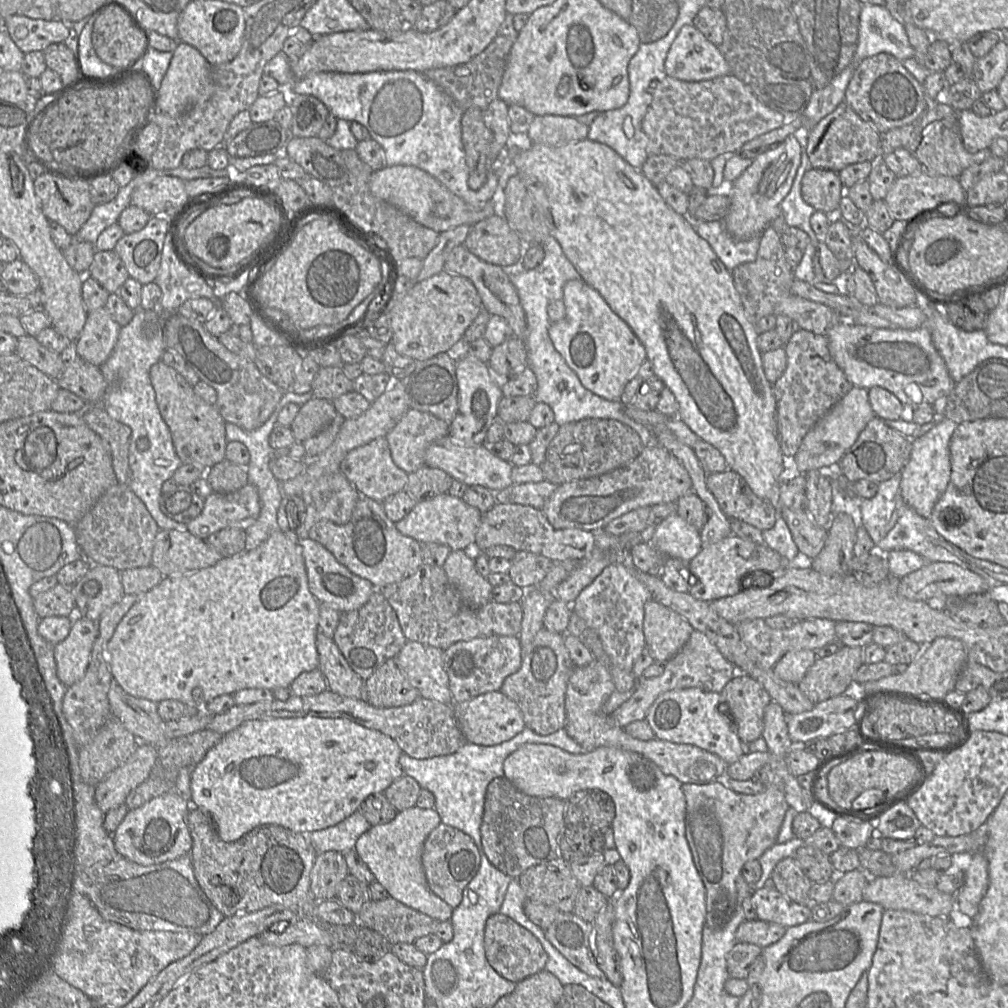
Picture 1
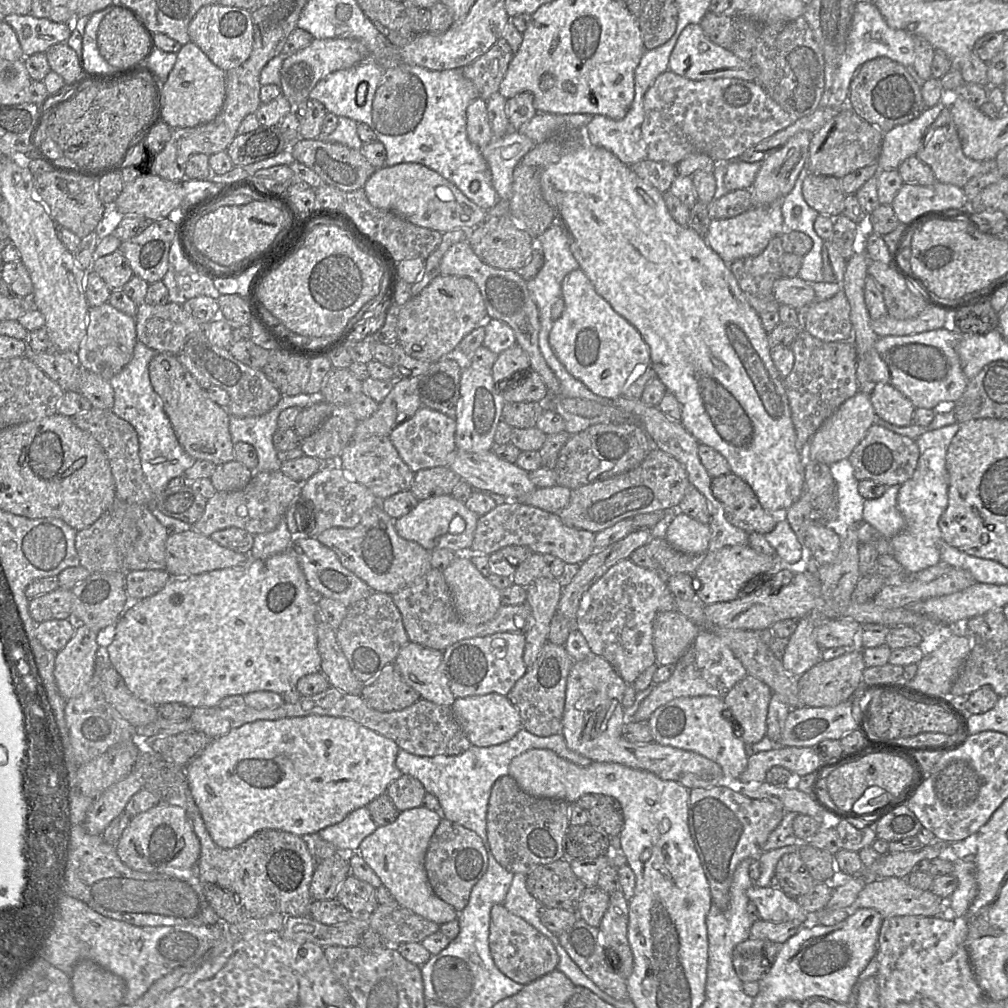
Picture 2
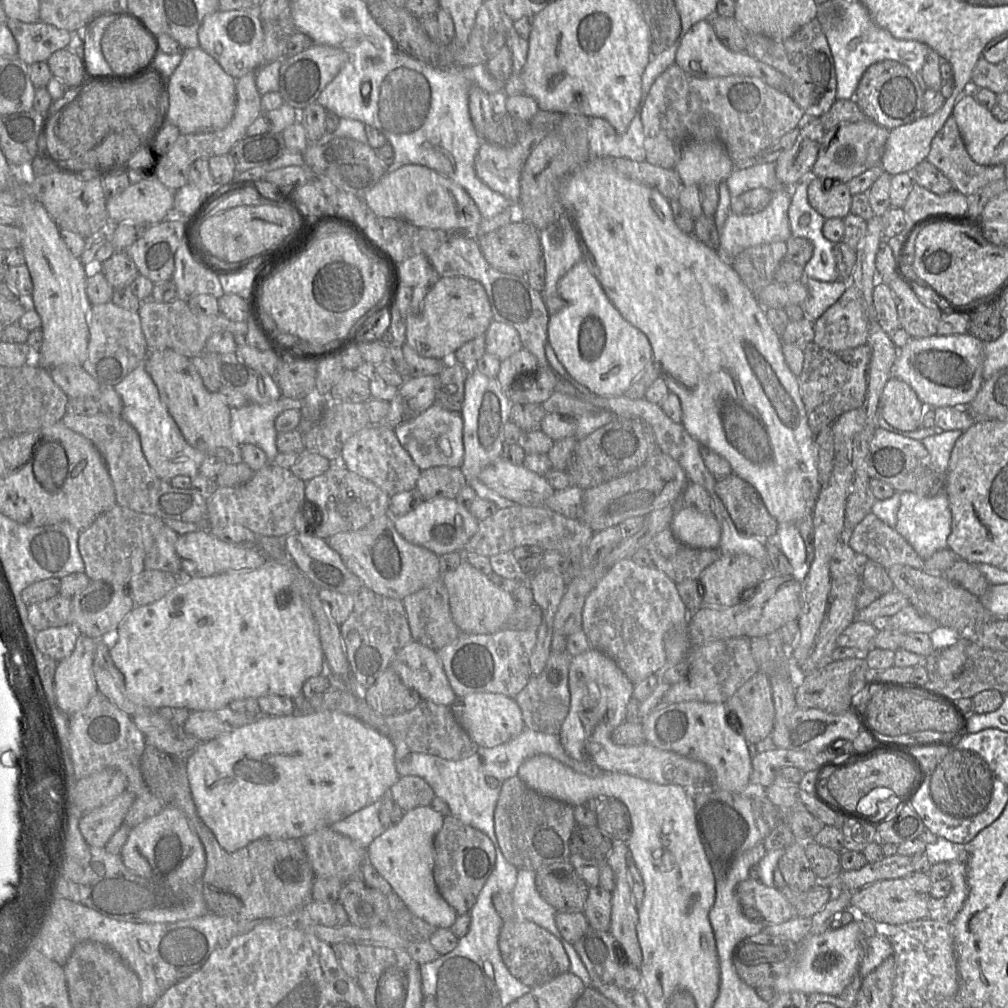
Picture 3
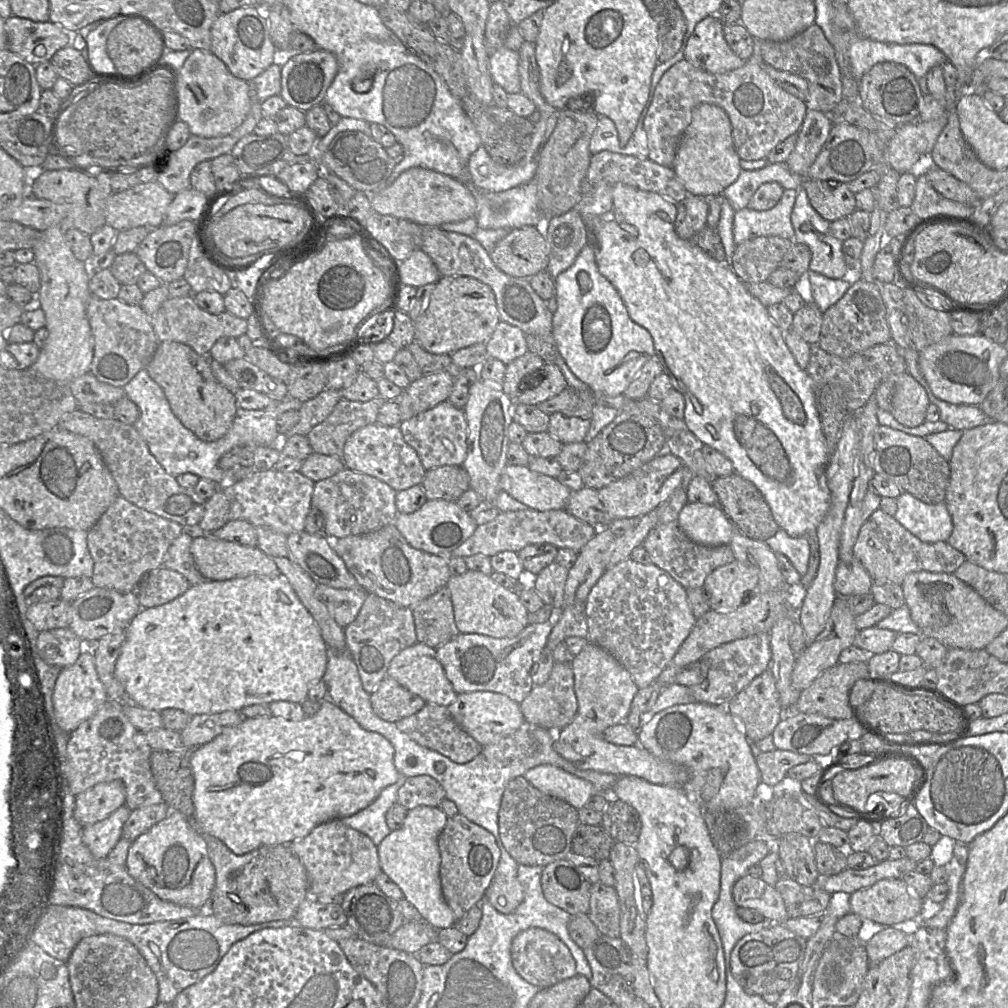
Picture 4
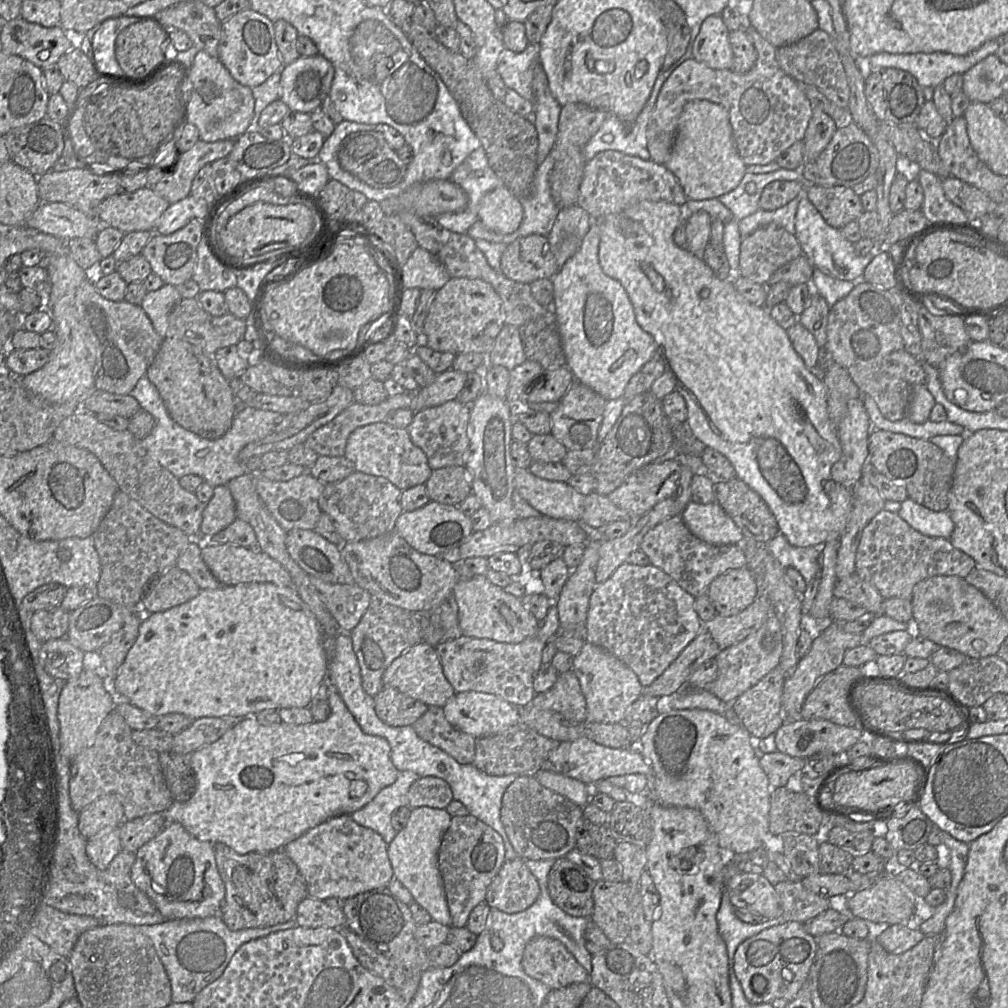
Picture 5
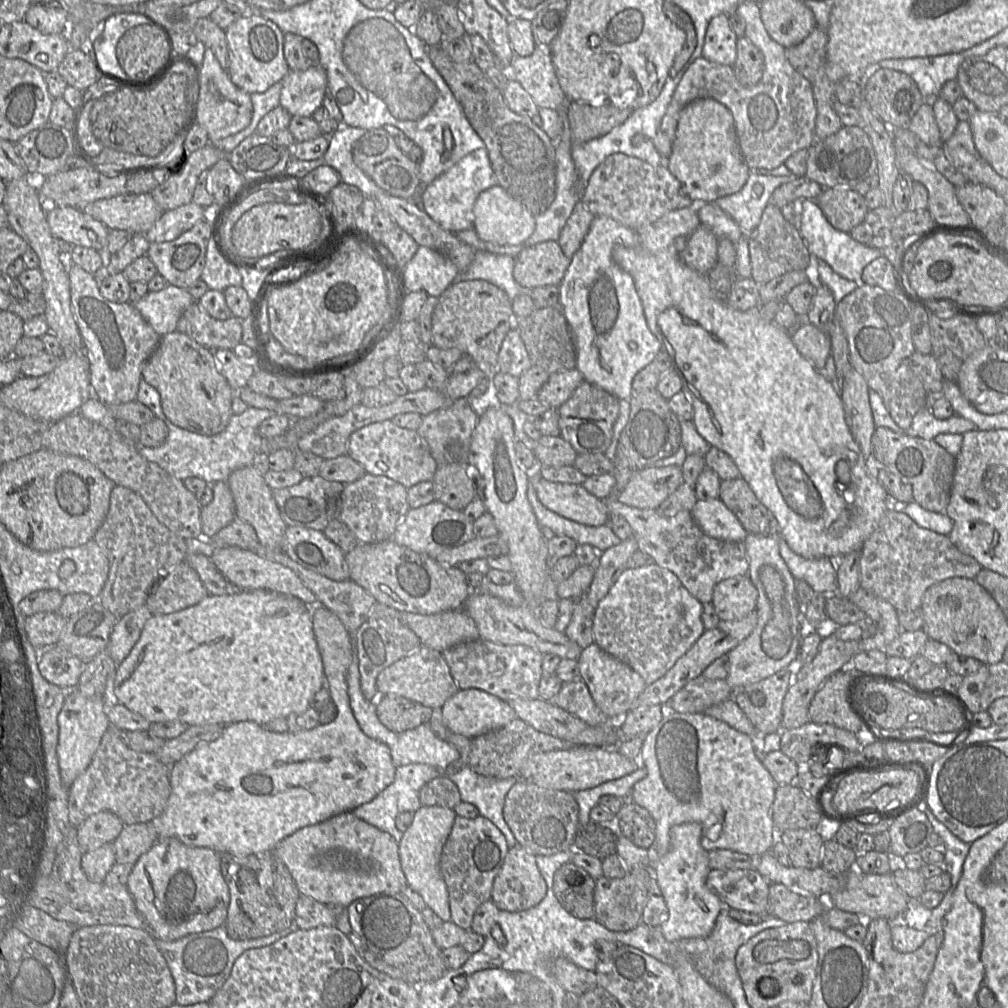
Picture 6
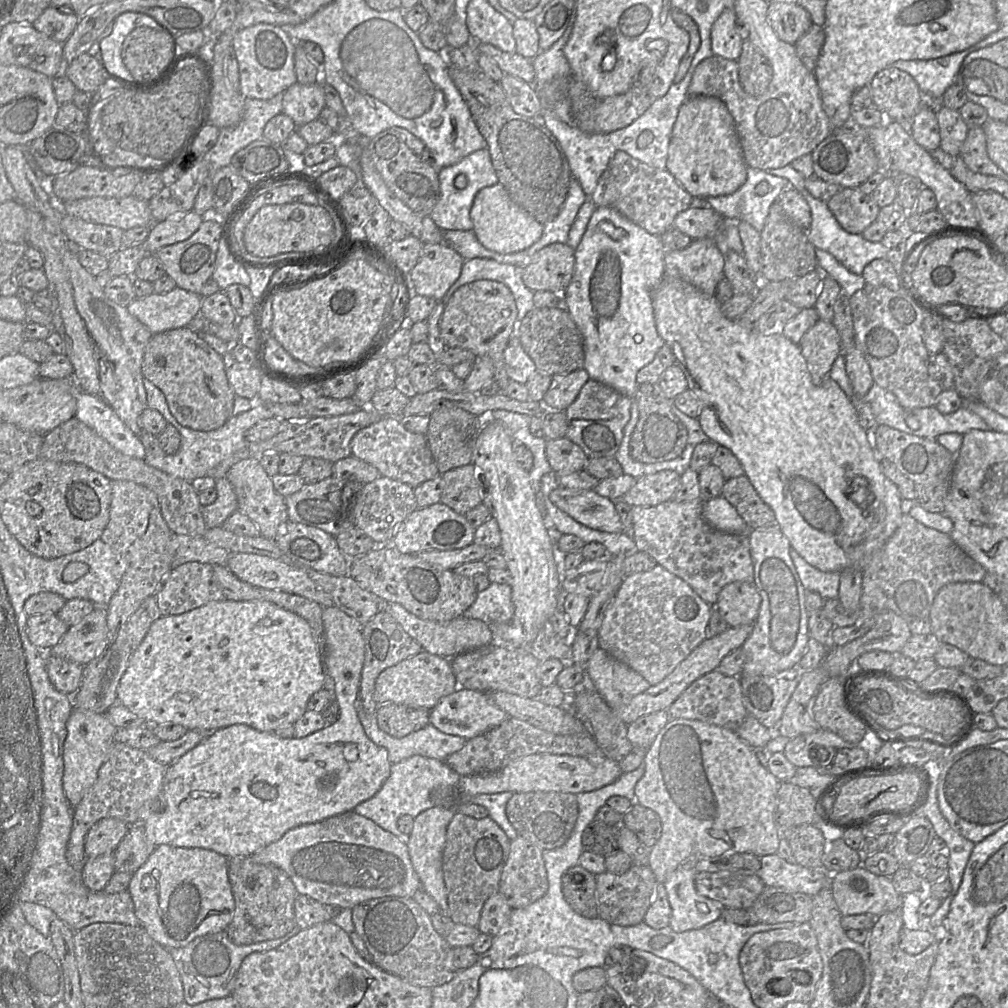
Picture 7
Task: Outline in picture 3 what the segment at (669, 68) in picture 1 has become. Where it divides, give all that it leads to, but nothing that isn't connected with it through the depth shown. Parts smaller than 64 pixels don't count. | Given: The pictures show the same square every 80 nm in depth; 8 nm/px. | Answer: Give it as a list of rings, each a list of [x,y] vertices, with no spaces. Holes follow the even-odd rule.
[[[709,20],[699,21],[688,30],[677,49],[675,64],[686,73],[696,77],[715,78],[732,75],[756,77],[785,94],[789,93],[790,80],[787,76],[747,53],[728,49],[717,38]]]

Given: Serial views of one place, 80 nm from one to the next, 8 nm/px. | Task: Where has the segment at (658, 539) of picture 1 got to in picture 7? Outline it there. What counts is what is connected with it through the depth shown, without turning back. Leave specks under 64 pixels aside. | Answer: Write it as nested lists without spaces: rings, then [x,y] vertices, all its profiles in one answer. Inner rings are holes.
[[[722,496],[704,501],[702,514],[711,527],[721,532],[748,534],[751,530],[735,508]]]

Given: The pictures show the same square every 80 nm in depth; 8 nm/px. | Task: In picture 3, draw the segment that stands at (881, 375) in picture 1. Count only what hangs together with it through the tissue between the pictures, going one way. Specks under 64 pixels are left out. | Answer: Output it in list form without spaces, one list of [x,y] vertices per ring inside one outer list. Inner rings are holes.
[[[970,333],[910,338],[898,350],[896,360],[892,366],[892,376],[910,385],[924,405],[966,407],[975,398],[985,380],[983,348],[984,342]]]

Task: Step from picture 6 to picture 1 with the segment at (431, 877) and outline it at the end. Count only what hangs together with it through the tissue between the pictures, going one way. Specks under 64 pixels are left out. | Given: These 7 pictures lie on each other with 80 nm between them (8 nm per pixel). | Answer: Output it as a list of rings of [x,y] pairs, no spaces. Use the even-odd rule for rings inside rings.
[[[414,806],[398,812],[395,818],[386,824],[371,826],[357,839],[354,849],[375,876],[376,881],[386,889],[392,898],[439,922],[444,922],[450,920],[453,909],[432,892],[422,866],[422,852],[425,840],[440,822],[440,816],[434,808],[426,809]]]

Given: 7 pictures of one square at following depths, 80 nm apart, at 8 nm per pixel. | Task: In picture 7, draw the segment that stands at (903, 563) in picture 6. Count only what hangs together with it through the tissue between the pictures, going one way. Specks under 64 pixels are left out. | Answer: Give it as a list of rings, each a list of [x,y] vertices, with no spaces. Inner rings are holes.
[[[903,514],[901,524],[887,542],[873,553],[862,567],[861,619],[859,625],[867,632],[875,624],[877,615],[891,610],[907,623],[929,618],[930,609],[938,591],[955,582],[982,582],[987,571],[968,556],[949,534],[928,528],[909,514]]]

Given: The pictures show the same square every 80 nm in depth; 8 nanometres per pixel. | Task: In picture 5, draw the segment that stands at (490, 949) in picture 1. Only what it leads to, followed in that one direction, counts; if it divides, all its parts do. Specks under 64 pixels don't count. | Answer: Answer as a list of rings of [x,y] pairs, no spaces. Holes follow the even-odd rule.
[[[520,857],[505,861],[487,888],[485,902],[508,914],[526,910],[538,898],[539,884]],[[546,936],[534,937],[527,943],[521,965],[528,976],[551,989],[589,982],[590,978],[561,941]]]

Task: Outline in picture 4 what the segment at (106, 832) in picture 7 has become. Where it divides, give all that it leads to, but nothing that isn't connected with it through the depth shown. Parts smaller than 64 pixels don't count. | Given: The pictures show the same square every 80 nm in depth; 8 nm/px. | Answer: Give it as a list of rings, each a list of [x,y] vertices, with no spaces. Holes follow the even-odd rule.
[[[121,781],[98,783],[76,795],[74,815],[78,823],[85,827],[107,818],[125,805],[125,800],[125,788]]]

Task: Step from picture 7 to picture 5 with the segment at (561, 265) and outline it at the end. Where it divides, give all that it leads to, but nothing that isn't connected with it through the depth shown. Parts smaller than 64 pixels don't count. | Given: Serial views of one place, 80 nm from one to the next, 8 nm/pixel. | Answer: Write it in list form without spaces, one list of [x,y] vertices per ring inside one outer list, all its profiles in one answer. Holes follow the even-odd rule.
[[[539,234],[520,237],[508,244],[501,255],[500,264],[502,273],[507,278],[525,284],[542,278],[552,279],[560,270],[547,236]]]

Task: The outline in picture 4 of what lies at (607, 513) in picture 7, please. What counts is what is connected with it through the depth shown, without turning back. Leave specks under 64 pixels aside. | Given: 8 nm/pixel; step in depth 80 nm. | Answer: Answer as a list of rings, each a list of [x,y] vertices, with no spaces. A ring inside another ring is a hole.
[[[520,465],[506,466],[501,476],[501,489],[537,511],[565,509],[572,493],[556,478]]]

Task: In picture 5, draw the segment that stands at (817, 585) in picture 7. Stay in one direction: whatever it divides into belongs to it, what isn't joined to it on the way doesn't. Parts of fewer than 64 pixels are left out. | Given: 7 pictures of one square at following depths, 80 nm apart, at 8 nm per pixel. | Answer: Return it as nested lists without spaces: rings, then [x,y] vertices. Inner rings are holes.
[[[781,533],[766,542],[765,546],[784,568],[796,569],[806,584],[821,572],[822,546],[796,547]]]

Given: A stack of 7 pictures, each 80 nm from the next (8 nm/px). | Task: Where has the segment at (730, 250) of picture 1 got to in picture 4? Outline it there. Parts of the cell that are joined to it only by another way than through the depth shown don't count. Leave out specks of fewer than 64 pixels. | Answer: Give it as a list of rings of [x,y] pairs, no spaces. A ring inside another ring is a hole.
[[[785,190],[780,201],[770,210],[744,208],[735,211],[733,235],[736,245],[755,237],[778,236],[795,241],[791,213],[797,197],[796,190]]]

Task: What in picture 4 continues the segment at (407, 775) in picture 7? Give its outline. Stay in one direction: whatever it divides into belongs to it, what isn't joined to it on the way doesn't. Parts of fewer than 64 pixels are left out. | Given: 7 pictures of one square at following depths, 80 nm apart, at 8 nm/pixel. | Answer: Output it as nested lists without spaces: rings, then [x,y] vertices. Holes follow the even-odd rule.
[[[401,776],[397,782],[384,788],[379,796],[361,811],[340,819],[346,826],[368,836],[378,846],[391,833],[386,823],[386,813],[397,802],[398,790],[408,777]]]

